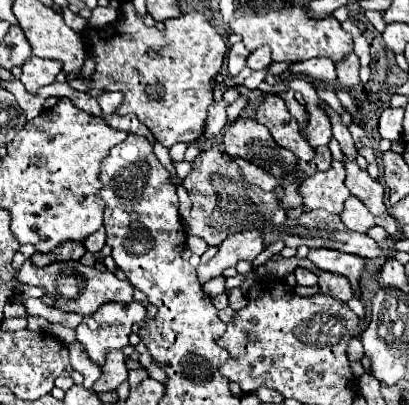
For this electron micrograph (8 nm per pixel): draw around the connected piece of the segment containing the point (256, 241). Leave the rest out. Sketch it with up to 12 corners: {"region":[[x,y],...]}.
{"region":[[259,232],[227,236],[215,258],[197,266],[199,284],[263,252]]}

